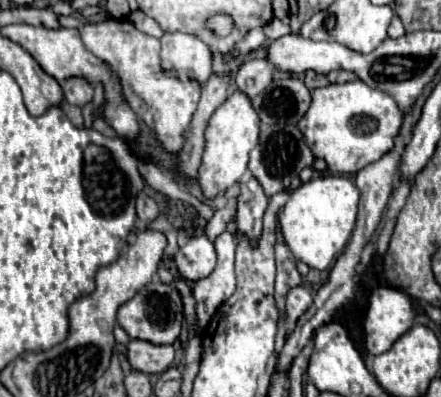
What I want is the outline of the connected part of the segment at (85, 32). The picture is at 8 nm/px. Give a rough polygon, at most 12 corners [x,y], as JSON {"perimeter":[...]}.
{"perimeter":[[128,19],[82,25],[88,51],[160,147],[176,153],[200,99],[166,77],[160,41]]}

